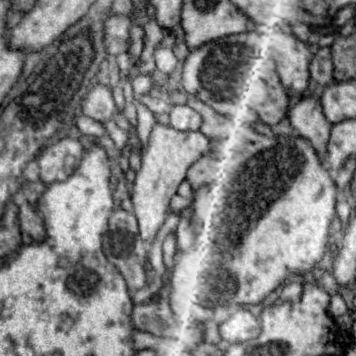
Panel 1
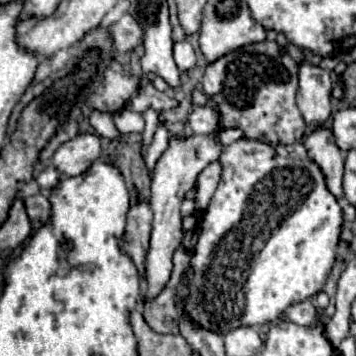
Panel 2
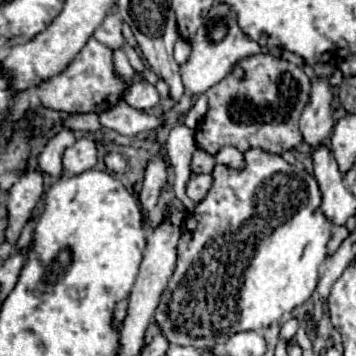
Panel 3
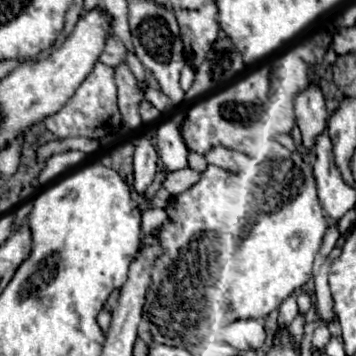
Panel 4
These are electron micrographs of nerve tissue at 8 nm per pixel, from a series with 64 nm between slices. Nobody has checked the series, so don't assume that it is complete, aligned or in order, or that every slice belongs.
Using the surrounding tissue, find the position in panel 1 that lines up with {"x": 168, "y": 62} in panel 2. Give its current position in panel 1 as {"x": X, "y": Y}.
{"x": 147, "y": 64}

